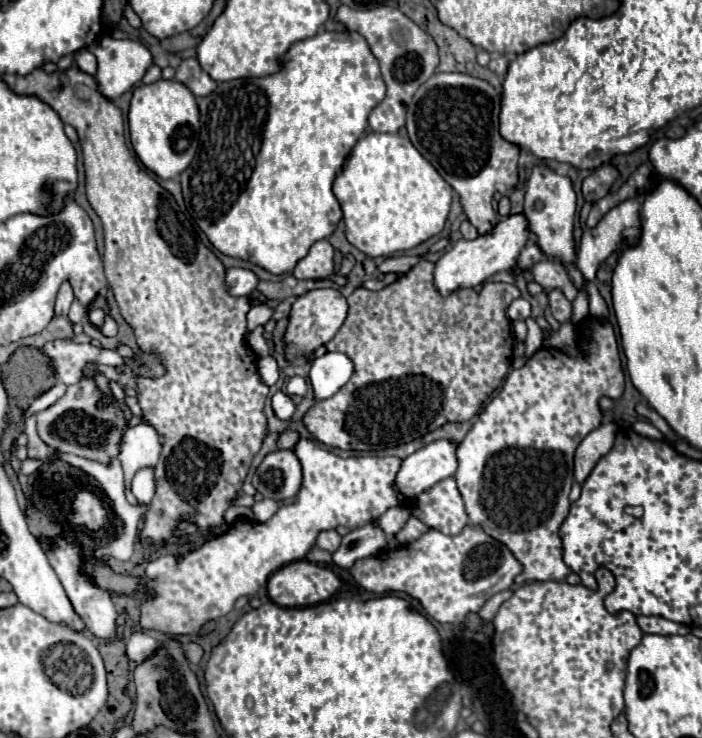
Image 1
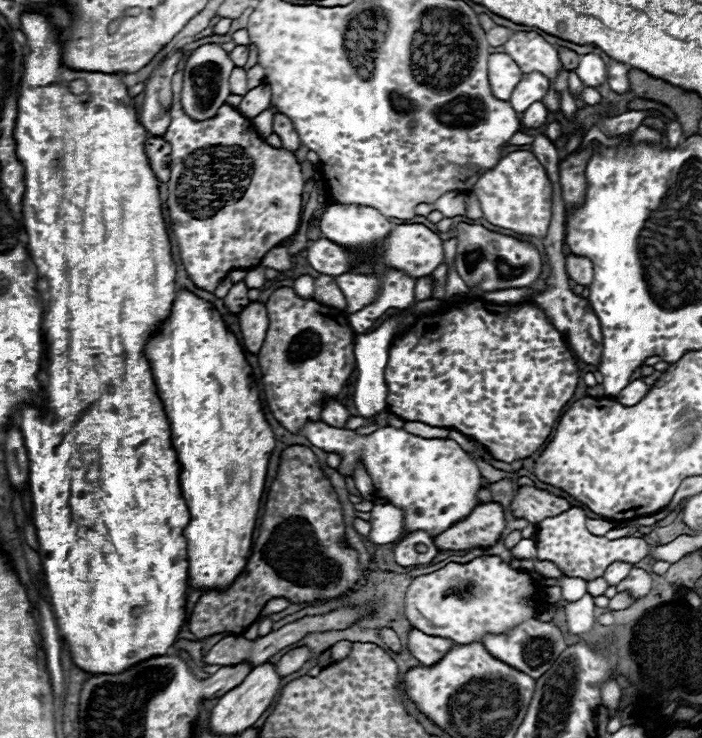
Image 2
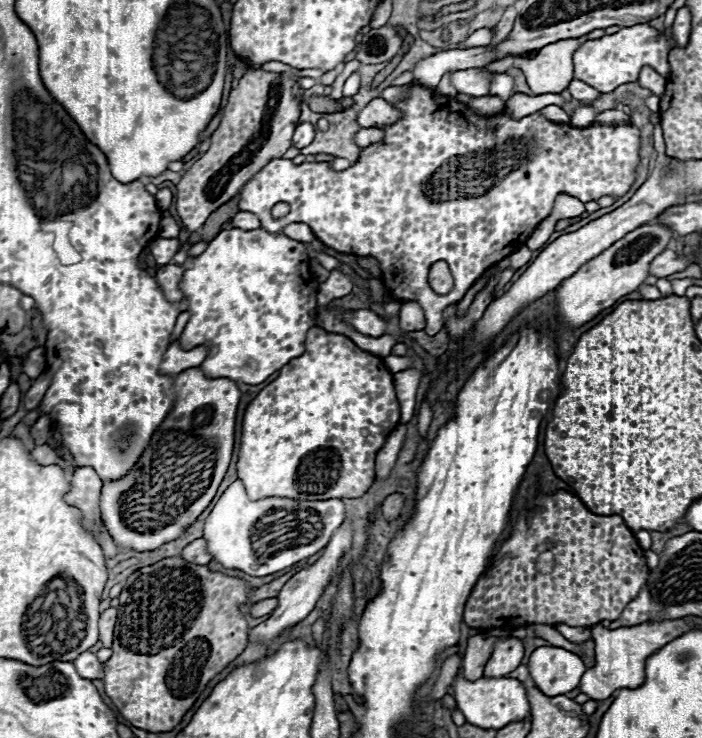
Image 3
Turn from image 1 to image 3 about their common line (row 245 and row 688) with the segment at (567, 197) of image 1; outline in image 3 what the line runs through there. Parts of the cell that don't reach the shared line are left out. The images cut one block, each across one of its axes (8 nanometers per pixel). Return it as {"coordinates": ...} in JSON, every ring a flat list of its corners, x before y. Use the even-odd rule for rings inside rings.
{"coordinates":[[542,646,532,652,528,670,540,692,546,696,560,696,579,686,586,666,576,654,564,648]]}

